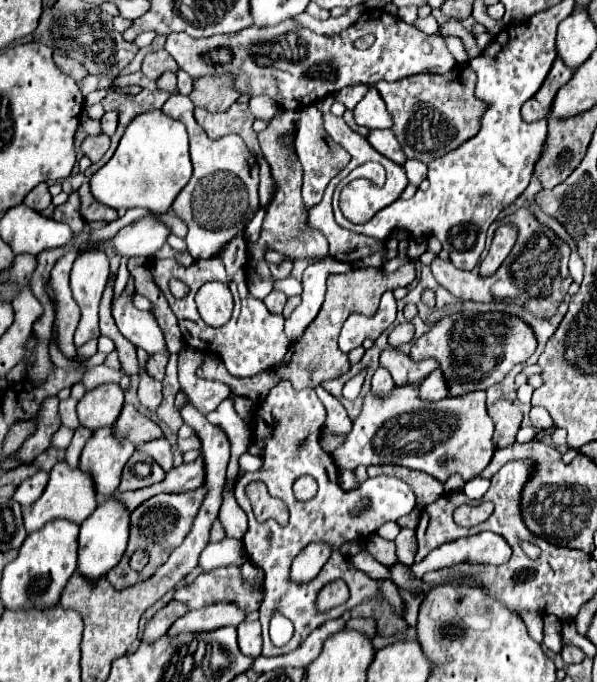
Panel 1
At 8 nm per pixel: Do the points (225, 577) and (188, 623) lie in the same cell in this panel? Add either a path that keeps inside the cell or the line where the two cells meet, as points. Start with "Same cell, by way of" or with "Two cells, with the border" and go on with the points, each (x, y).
Two cells, with the border (188, 609), (198, 610), (203, 609), (207, 606), (212, 606), (213, 604), (218, 604), (219, 602), (226, 602), (236, 604), (246, 615)

